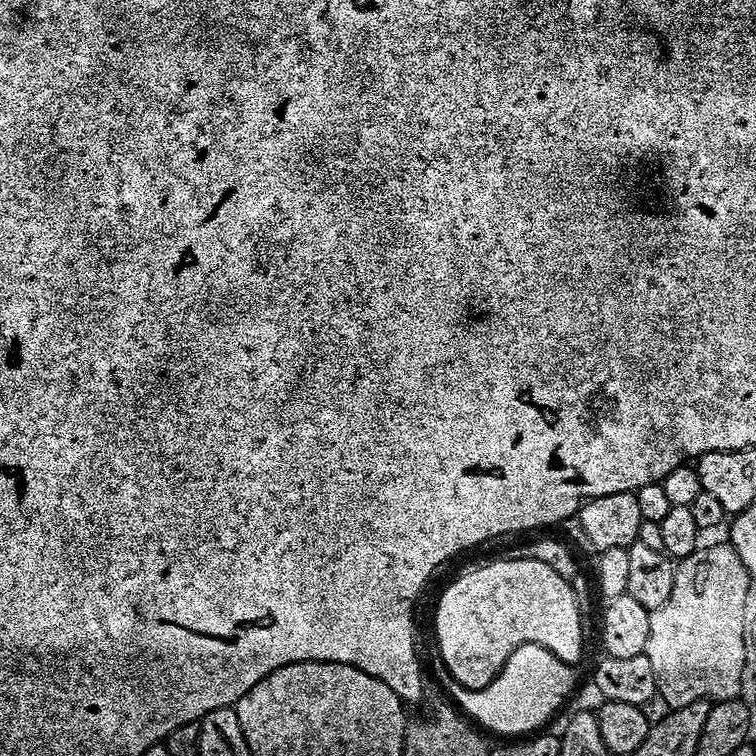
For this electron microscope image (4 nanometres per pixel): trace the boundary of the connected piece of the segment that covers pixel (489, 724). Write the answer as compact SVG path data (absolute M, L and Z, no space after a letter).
M526 643L512 652L510 658L504 664L499 675L482 689L464 688L458 683L444 667L443 661L435 661L436 676L441 686L450 694L456 705L469 719L480 725L487 731L494 731L500 734L510 734L509 736L524 736L540 727L563 703L573 695L580 677L573 665L566 664L558 659L553 652L536 643Z

